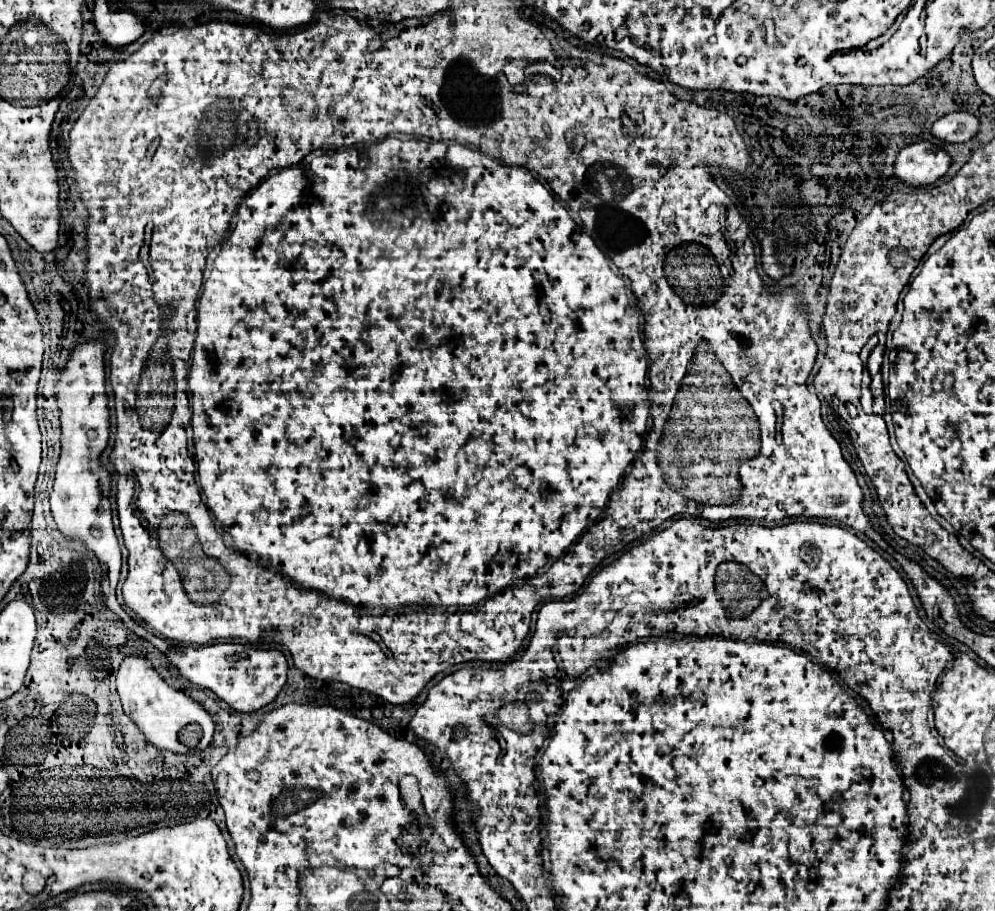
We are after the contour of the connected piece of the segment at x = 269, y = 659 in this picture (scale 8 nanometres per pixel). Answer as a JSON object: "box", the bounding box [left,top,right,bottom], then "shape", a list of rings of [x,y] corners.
{"box":[167,643,287,711],"shape":[[[217,643],[203,649],[167,651],[169,661],[193,685],[211,689],[235,711],[255,711],[271,703],[287,679],[287,659],[275,649],[253,649],[239,643]]]}

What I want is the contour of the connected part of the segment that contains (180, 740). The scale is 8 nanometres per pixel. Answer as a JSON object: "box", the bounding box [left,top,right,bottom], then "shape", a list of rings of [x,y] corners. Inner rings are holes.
{"box":[117,655,215,755],"shape":[[[129,655],[121,663],[121,669],[117,673],[117,693],[123,703],[125,715],[139,727],[139,731],[145,735],[145,739],[161,749],[185,755],[189,751],[201,751],[209,747],[213,741],[215,725],[209,717],[209,713],[191,697],[187,697],[181,691],[175,691],[169,687],[151,667],[151,663],[143,657]]]}

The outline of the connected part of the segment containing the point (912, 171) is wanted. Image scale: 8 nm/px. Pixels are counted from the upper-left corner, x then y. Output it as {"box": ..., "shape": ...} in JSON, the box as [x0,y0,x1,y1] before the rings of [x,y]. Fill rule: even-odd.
{"box":[895,141,951,187],"shape":[[[917,141],[917,145],[907,145],[897,155],[895,177],[909,187],[931,185],[947,173],[949,163],[951,159],[941,147],[929,141]]]}

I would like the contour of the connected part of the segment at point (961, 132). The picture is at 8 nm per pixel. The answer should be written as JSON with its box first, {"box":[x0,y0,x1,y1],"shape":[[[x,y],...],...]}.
{"box":[931,111,979,143],"shape":[[[959,111],[959,113],[949,113],[939,121],[935,121],[931,127],[931,135],[945,143],[965,143],[977,133],[977,129],[979,129],[977,117]]]}

